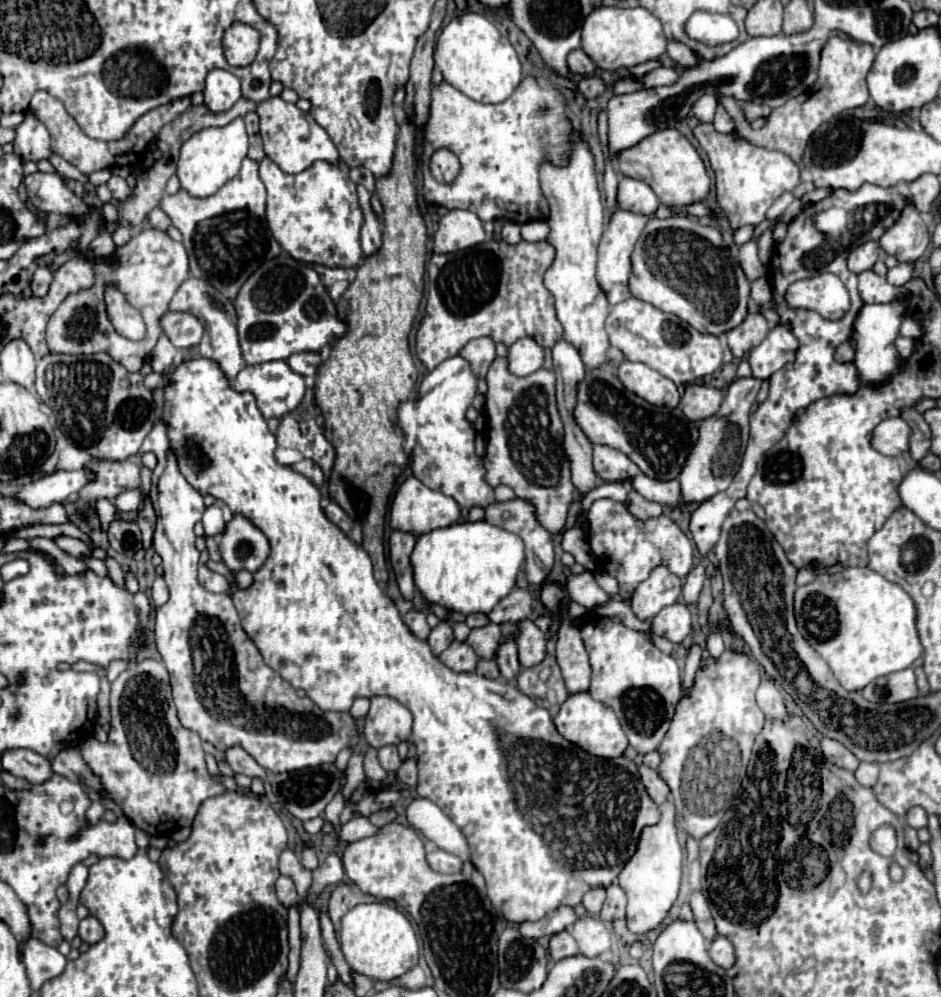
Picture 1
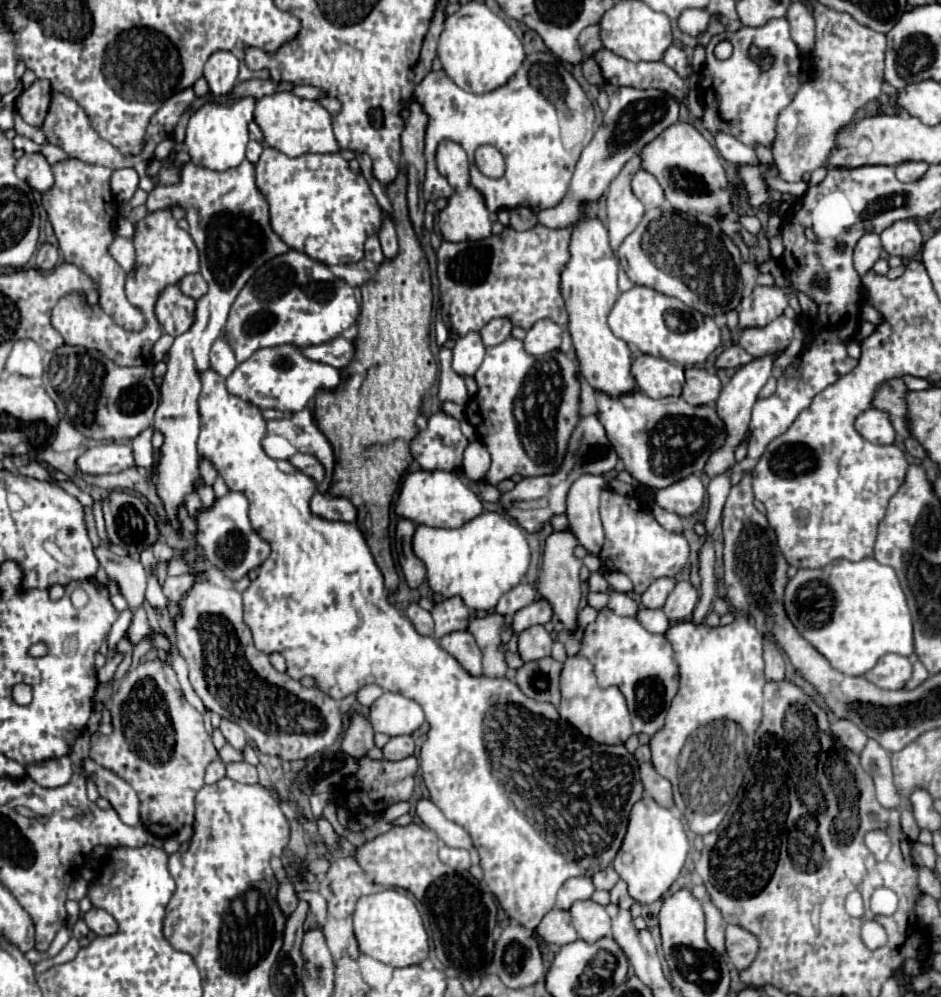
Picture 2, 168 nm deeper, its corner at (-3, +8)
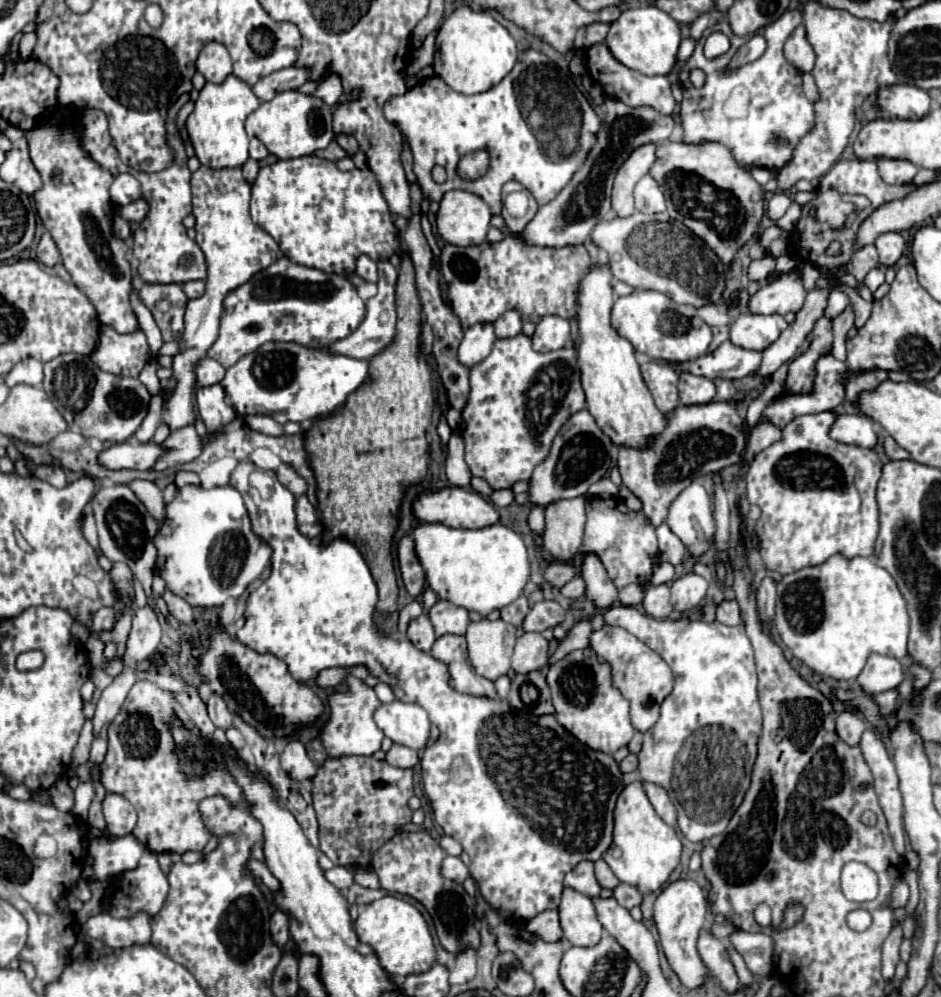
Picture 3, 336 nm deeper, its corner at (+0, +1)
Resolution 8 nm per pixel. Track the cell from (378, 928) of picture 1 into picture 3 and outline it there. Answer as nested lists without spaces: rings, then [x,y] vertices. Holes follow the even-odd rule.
[[[384,895],[380,899],[360,907],[360,915],[354,923],[354,929],[356,929],[358,939],[372,947],[380,965],[390,975],[406,977],[410,973],[424,973],[434,963],[434,957],[436,957],[434,943],[432,943],[432,935],[428,931],[428,925],[424,921],[422,913],[400,897]]]

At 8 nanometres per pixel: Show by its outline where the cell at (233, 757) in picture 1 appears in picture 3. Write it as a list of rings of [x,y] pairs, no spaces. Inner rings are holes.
[[[210,695],[208,715],[210,715],[212,723],[224,731],[232,727],[232,715],[230,715],[230,711],[226,711],[226,703],[222,699],[218,699],[218,695]]]

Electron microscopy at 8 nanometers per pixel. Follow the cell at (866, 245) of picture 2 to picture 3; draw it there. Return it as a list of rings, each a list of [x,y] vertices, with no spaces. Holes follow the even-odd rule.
[[[864,245],[858,251],[854,251],[852,263],[850,263],[850,273],[858,281],[864,281],[866,273],[874,267],[878,267],[878,251],[876,251],[874,245]]]

